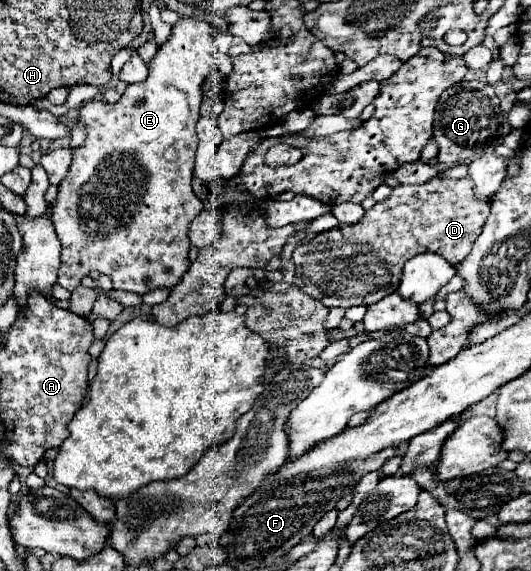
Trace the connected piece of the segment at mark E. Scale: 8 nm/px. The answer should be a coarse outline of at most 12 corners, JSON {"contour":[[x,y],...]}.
{"contour":[[181,16],[119,102],[79,108],[51,206],[59,284],[189,268],[201,84],[219,31]]}

